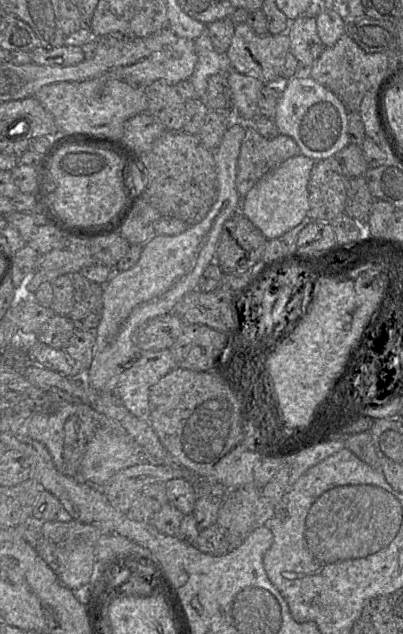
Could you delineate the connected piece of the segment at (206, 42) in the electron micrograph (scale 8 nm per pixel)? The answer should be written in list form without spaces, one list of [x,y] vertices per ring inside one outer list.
[[[207,32],[195,40],[195,47],[198,60],[189,80],[196,90],[197,97],[205,102],[209,77],[214,74],[227,74],[231,71],[231,63],[226,53],[215,49]]]

